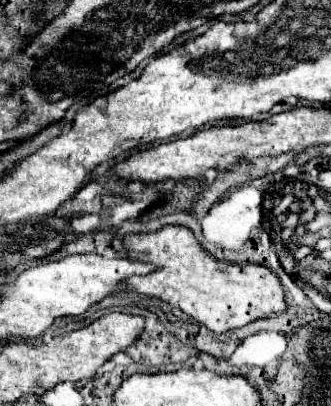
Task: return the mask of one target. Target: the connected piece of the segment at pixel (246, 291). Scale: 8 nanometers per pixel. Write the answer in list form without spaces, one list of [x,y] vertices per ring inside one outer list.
[[[169,224],[157,232],[127,234],[123,238],[123,250],[117,250],[117,254],[155,266],[147,276],[127,278],[125,288],[169,302],[217,334],[245,326],[265,314],[285,310],[283,288],[269,268],[257,264],[239,268],[217,260],[199,246],[189,228]]]

